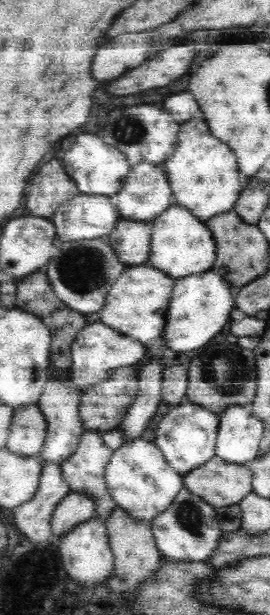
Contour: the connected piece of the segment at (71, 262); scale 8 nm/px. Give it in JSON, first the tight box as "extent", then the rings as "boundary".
{"extent":[46,239,128,315],"boundary":[[[88,239],[88,243],[64,243],[47,266],[46,276],[56,296],[68,307],[87,315],[97,312],[104,305],[112,284],[128,265],[120,262],[108,242],[104,243],[102,239]]]}

